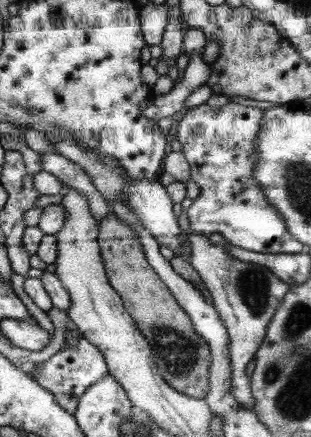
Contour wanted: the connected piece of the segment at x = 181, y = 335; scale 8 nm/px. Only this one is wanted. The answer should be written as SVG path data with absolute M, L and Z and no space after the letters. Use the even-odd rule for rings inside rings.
M111 209L106 218L98 221L99 224L99 249L106 269L107 279L110 286L121 296L123 305L132 315L136 327L144 338L148 339L152 347L154 362L157 364L160 376L182 394L192 398L204 399L209 387L208 371L211 361L211 354L207 342L194 331L191 318L187 312L177 303L177 300L168 290L163 280L154 272L150 263L146 260L142 245L135 230L120 220Z

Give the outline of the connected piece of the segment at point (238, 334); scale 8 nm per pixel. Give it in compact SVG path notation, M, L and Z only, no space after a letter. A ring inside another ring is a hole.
M181 213L177 221L190 241L189 263L196 269L201 282L210 291L212 302L226 326L230 339L229 361L233 368L231 393L242 406L252 409L255 398L251 391L251 381L246 375L246 365L254 358L264 340L268 323L288 292L289 284L280 280L264 265L237 259L226 250L222 242L219 243L214 237L195 233L186 213Z

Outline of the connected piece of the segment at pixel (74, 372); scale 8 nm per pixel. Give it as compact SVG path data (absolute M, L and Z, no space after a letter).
M82 336L77 338L77 343L73 345L63 345L55 355L45 360L37 369L29 372L29 375L48 389L54 395L56 402L70 414L76 412L79 398L84 391L91 384L102 380L107 374L109 370L104 355L95 344Z

